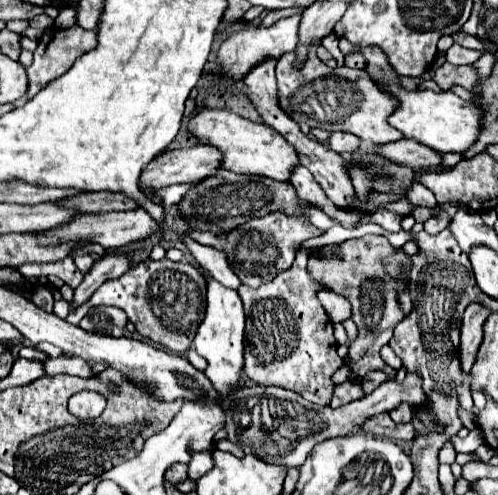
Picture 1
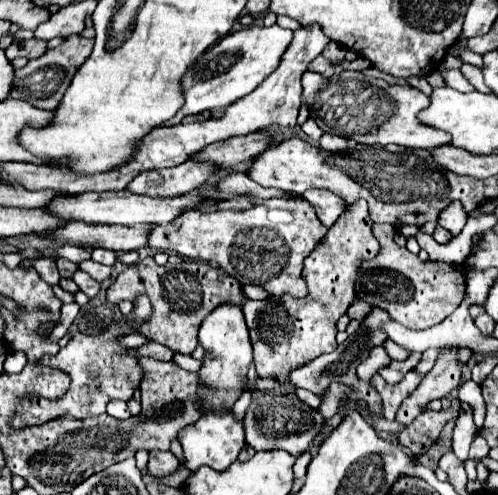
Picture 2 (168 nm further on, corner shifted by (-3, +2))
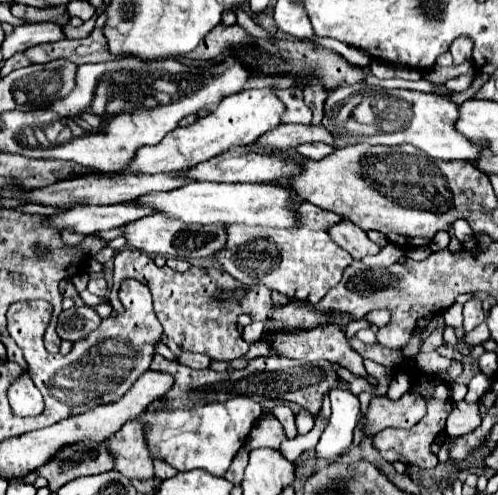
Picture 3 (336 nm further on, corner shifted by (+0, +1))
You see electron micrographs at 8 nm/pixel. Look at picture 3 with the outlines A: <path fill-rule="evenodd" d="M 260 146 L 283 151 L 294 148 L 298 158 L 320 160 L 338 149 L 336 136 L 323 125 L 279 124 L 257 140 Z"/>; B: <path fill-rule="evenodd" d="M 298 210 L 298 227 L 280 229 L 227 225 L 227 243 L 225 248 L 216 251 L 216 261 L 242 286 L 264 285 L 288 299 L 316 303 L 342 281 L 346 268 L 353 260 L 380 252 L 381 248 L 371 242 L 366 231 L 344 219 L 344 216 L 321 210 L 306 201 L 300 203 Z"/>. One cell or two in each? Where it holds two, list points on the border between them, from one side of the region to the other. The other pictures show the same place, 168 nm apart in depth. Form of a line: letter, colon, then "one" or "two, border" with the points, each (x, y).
A: two, border (295, 148), (305, 142), (320, 142), (326, 143), (334, 149)
B: two, border (344, 219), (334, 223), (327, 230), (327, 233), (353, 259)

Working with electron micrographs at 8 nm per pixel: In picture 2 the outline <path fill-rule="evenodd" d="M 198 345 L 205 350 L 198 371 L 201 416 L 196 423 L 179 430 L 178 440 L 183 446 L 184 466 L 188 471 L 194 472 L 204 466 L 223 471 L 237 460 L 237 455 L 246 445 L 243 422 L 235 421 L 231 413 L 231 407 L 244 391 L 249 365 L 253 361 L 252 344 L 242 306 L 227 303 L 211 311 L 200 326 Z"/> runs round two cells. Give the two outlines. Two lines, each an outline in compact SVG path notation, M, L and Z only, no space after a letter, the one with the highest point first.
M227 303L218 305L204 319L198 332L198 345L205 350L198 371L198 404L200 414L229 413L244 391L253 349L244 320L242 306Z
M231 412L202 414L196 423L179 430L178 440L183 446L184 466L190 472L204 466L223 471L237 460L237 455L246 445L243 422L235 421Z

